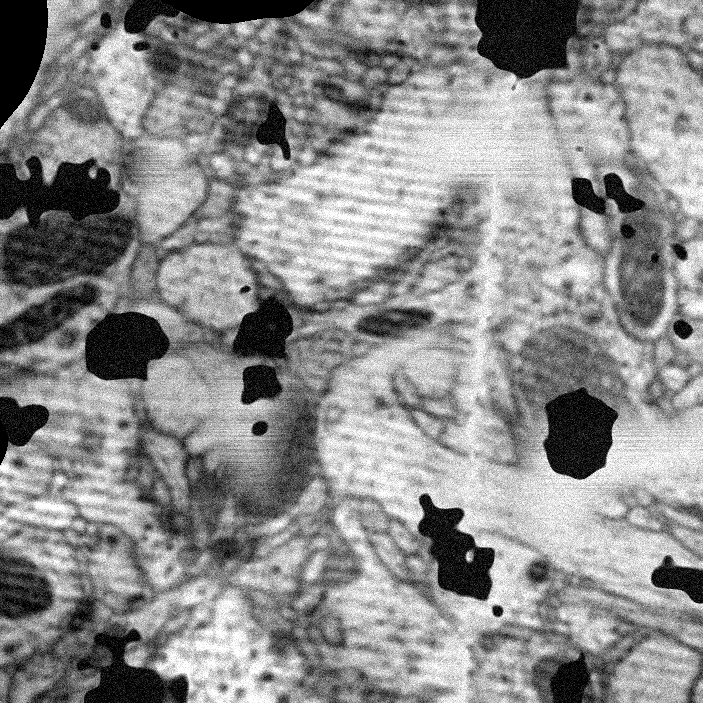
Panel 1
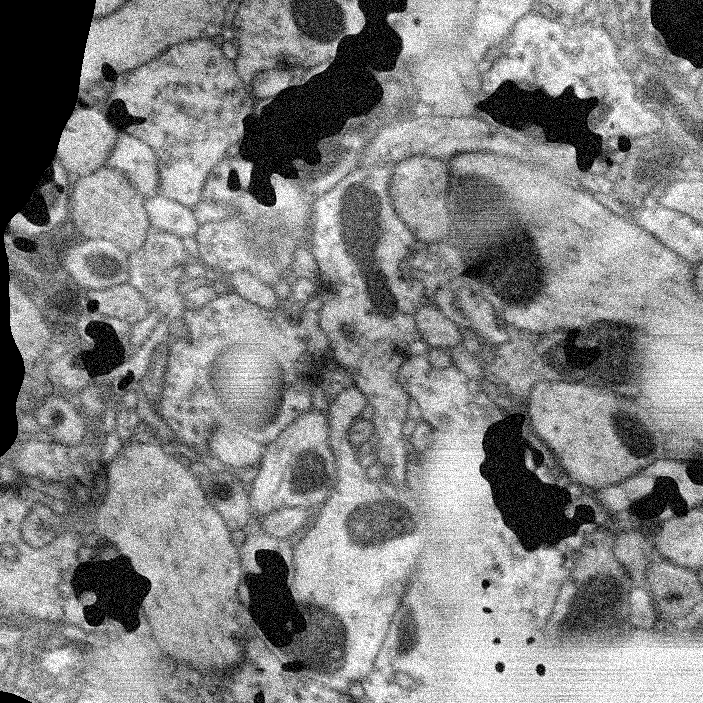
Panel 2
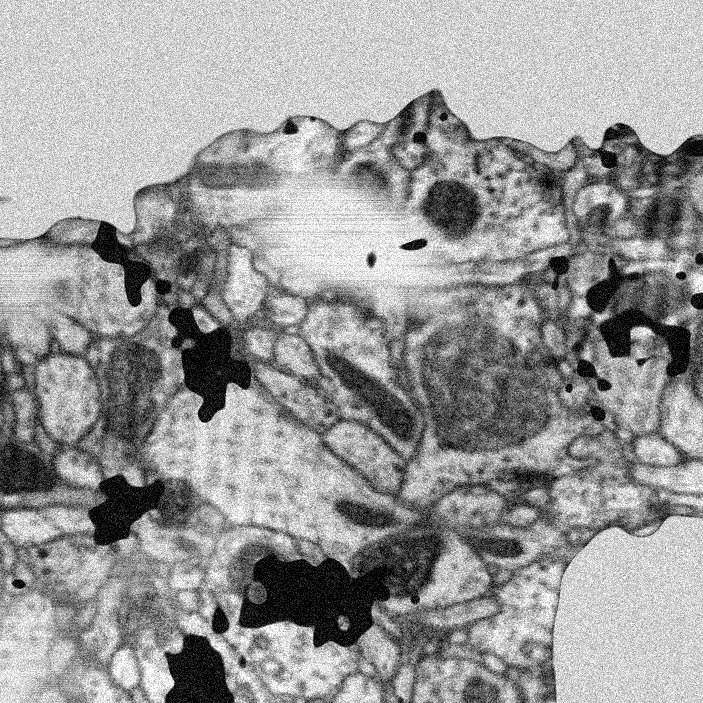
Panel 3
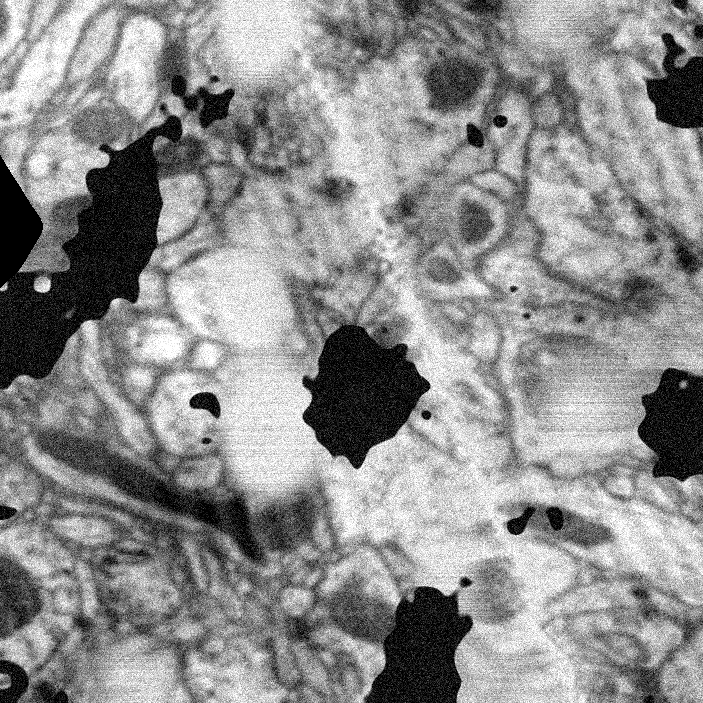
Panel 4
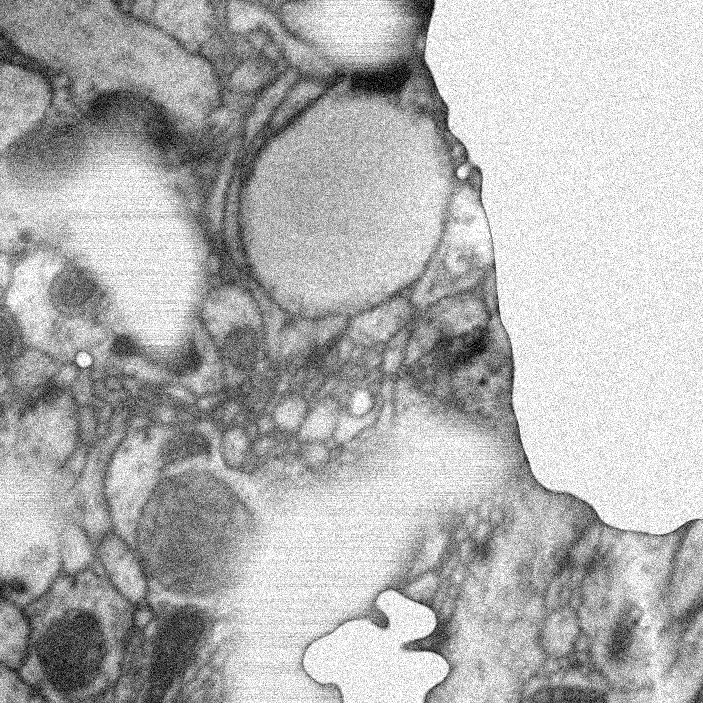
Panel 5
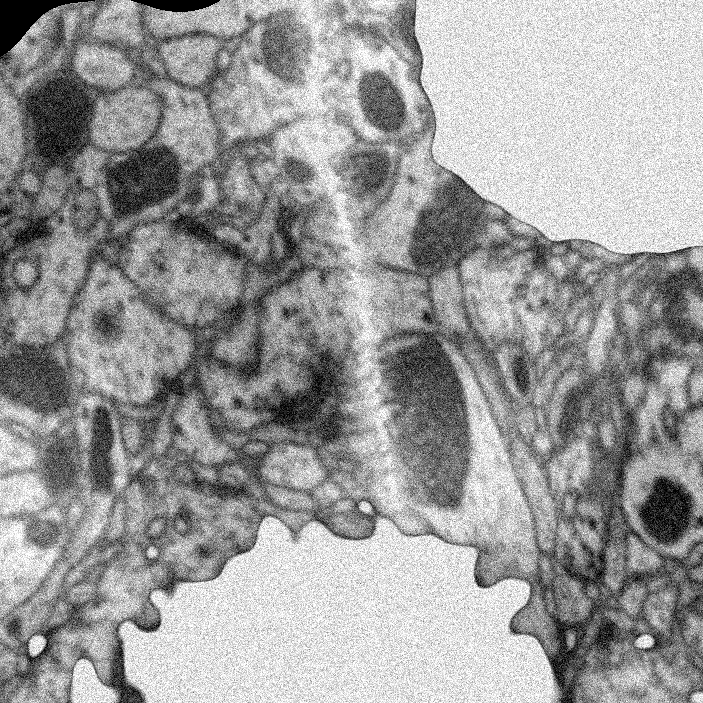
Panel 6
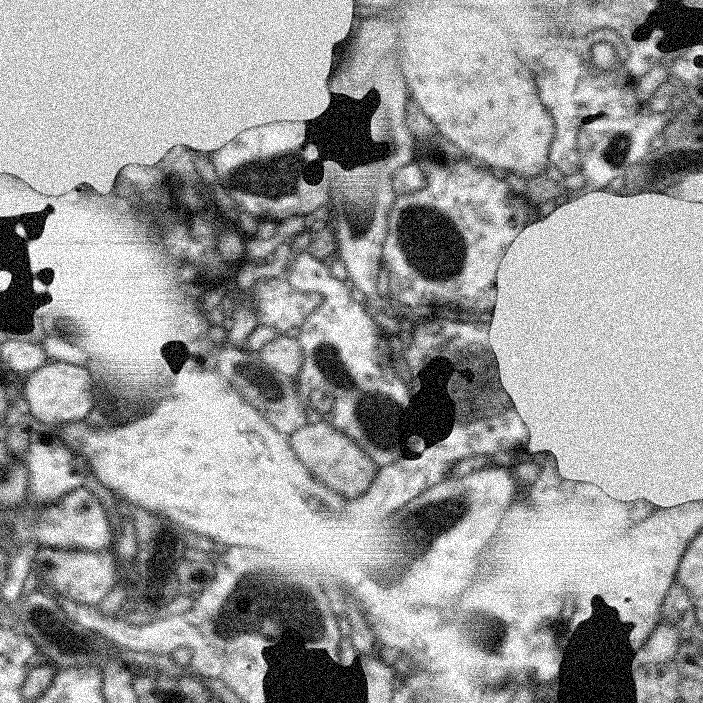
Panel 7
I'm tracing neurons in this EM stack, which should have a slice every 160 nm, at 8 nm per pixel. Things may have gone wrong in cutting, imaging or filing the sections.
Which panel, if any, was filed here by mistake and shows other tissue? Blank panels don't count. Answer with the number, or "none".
5

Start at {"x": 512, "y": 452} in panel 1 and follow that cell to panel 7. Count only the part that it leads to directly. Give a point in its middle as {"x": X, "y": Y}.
{"x": 335, "y": 460}

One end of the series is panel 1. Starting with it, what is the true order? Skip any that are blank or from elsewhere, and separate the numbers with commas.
1, 4, 3, 7, 2, 6

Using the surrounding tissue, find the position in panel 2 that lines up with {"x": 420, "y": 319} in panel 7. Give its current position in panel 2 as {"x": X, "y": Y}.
{"x": 284, "y": 320}

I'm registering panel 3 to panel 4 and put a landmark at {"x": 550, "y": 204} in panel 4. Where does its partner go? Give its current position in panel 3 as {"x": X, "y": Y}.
{"x": 436, "y": 162}

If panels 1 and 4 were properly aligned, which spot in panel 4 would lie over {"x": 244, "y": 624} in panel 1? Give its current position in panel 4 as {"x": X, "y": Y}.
{"x": 261, "y": 648}

